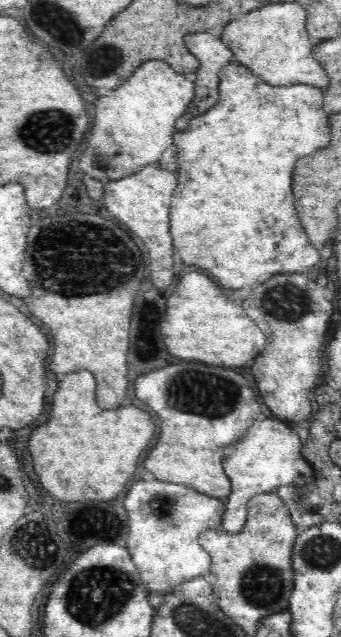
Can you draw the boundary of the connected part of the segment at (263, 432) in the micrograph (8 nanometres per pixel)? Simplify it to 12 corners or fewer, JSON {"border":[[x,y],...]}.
{"border":[[261,417],[228,445],[221,525],[236,534],[249,500],[313,483],[299,436]]}

